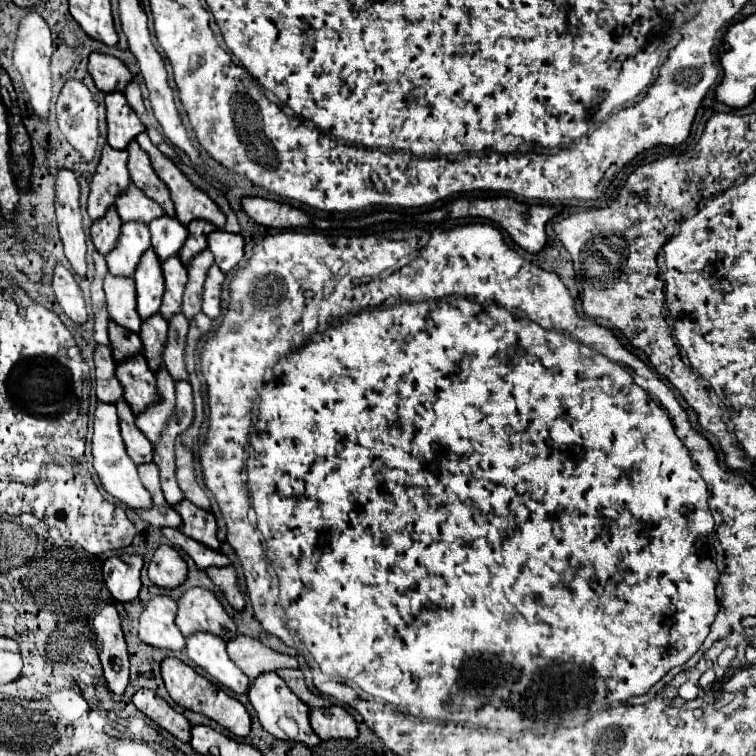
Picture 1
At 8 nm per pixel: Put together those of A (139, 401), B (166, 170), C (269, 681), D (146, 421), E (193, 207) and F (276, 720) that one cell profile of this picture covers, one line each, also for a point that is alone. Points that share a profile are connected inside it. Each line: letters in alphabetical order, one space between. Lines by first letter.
A
B E
C F
D

